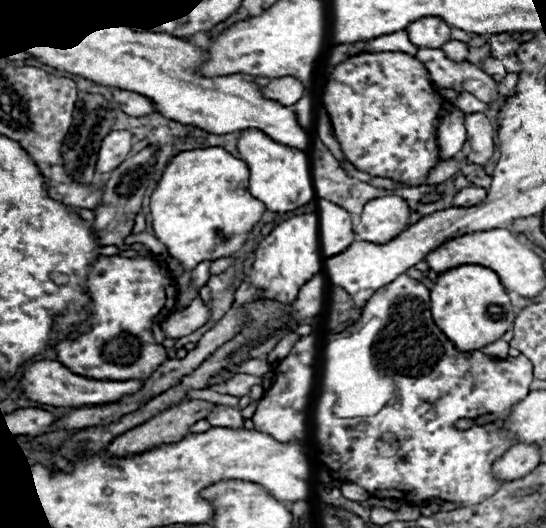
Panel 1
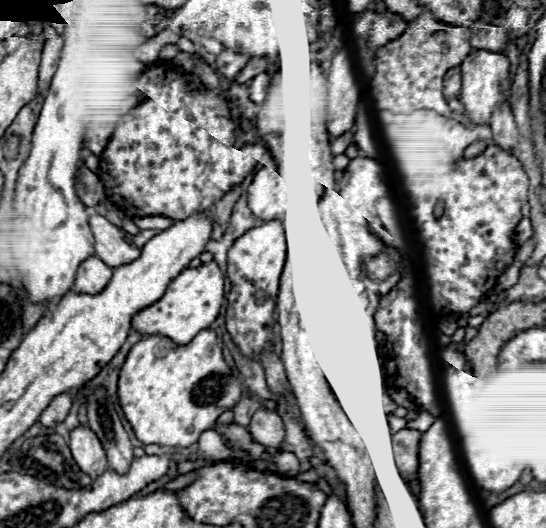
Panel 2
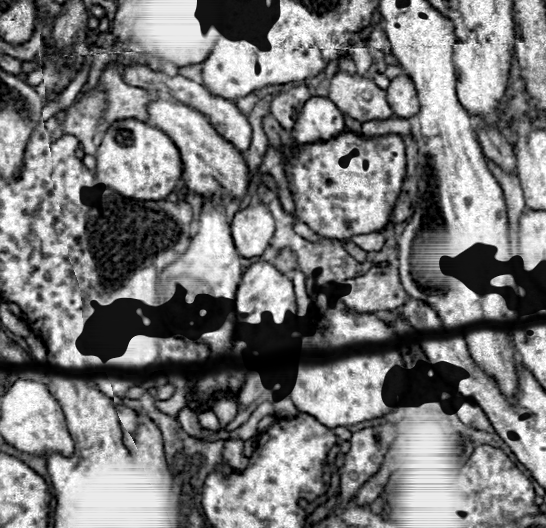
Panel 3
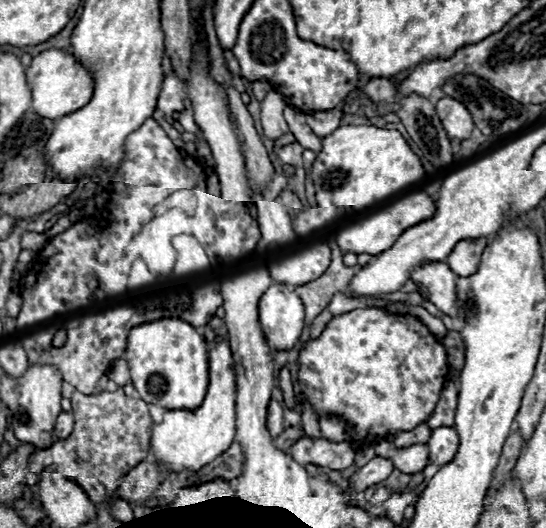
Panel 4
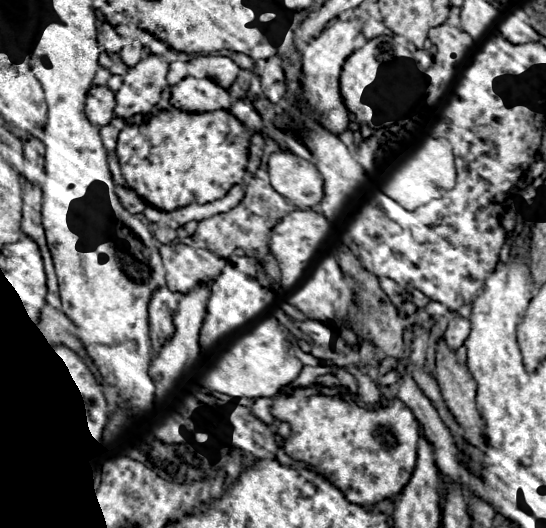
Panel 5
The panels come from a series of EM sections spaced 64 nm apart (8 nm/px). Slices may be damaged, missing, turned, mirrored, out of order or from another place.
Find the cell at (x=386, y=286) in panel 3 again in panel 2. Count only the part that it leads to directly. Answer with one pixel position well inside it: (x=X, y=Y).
(x=113, y=248)

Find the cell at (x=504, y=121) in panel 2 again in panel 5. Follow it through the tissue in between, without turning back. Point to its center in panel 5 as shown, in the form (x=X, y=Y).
(x=514, y=24)

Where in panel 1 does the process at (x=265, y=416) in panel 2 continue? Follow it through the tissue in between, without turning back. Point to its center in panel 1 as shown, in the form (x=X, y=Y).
(x=180, y=323)

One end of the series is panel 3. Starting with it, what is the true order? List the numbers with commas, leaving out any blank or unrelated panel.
3, 5, 1, 4, 2

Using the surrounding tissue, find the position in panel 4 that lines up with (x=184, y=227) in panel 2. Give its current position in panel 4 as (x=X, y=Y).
(x=367, y=297)

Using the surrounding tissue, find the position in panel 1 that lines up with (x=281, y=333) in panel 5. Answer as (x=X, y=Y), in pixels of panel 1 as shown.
(x=224, y=245)

